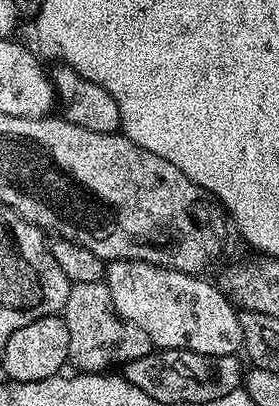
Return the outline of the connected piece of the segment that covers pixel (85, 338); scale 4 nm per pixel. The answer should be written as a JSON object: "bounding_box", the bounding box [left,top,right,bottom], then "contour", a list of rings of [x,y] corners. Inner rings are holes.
{"bounding_box":[61,281,153,373],"contour":[[[98,281],[97,283],[77,283],[76,285],[72,285],[71,290],[69,291],[69,299],[65,299],[65,307],[63,308],[61,316],[65,323],[65,327],[69,327],[69,355],[67,356],[67,360],[72,366],[74,364],[76,365],[76,370],[78,370],[79,373],[103,373],[104,371],[110,370],[107,369],[110,365],[122,367],[126,365],[127,362],[132,361],[133,359],[141,359],[153,351],[149,335],[145,335],[145,331],[141,331],[141,327],[133,327],[133,323],[122,321],[118,315],[115,314],[115,309],[111,305],[111,296],[109,295],[109,291],[103,281]]]}

